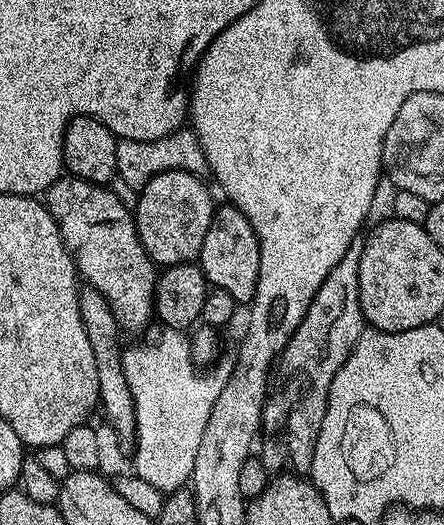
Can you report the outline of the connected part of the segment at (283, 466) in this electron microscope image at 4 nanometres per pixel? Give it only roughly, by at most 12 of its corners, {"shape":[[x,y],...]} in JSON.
{"shape":[[361,246],[331,269],[279,358],[266,474],[312,470],[329,388],[367,328]]}

